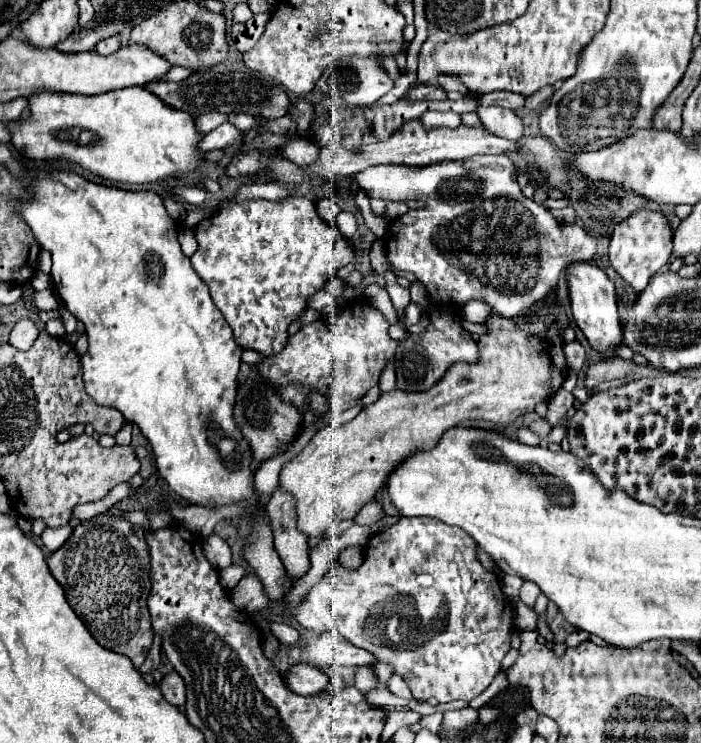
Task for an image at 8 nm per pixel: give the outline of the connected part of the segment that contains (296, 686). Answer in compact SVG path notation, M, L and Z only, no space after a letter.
M305 662L291 666L283 676L285 676L285 686L301 696L311 696L311 694L323 692L329 682L325 672L321 672L315 666L309 666Z

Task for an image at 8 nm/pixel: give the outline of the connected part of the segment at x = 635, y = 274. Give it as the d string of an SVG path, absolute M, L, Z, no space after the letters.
M637 210L627 220L615 226L609 246L609 262L617 270L617 274L629 284L633 290L643 292L649 284L651 276L657 274L663 266L667 266L671 256L671 228L667 224L667 218L661 212L651 210Z

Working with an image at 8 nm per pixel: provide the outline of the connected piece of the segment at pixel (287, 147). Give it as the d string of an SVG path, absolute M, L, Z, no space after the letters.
M299 136L291 142L285 142L281 146L281 156L291 162L297 162L299 166L309 166L309 162L317 160L317 154L319 154L319 146L303 136Z

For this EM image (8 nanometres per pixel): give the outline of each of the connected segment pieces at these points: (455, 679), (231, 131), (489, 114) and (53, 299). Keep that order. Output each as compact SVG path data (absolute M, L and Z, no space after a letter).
M413 516L413 518L401 518L397 524L389 526L383 532L377 532L371 536L367 548L365 548L365 560L361 564L359 570L345 570L339 562L335 562L333 570L329 574L323 576L321 584L329 584L329 592L333 594L333 600L337 604L337 608L341 610L339 614L339 632L341 636L345 636L349 642L353 642L359 648L365 650L373 650L373 654L377 654L377 660L389 662L395 672L399 676L405 678L411 694L415 700L429 700L429 698L437 698L437 702L453 702L453 700L465 700L471 702L473 698L477 698L481 692L485 692L489 688L489 684L493 682L495 674L501 668L501 660L503 656L509 652L509 642L511 642L511 632L513 632L513 610L509 606L509 602L505 600L499 580L493 572L485 570L477 556L475 556L475 542L469 534L465 534L465 530L457 528L457 526L447 526L445 522L437 520L437 518L421 518L421 516Z
M225 122L219 128L215 128L213 132L205 134L203 140L197 144L197 150L201 150L201 152L209 152L213 148L221 148L223 150L223 148L231 146L233 142L237 142L241 138L243 138L243 134L239 132L239 128L235 128L233 124Z
M499 106L479 108L477 116L479 116L481 124L497 136L503 136L509 140L519 140L523 136L521 118L509 108L499 108Z
M51 288L49 290L41 290L41 292L33 292L33 304L39 310L59 310L61 308L61 300Z

